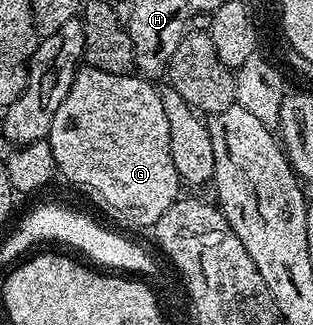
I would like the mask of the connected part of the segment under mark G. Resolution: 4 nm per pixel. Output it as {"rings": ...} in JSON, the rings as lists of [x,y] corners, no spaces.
{"rings":[[[82,66],[73,78],[67,97],[63,97],[63,105],[55,109],[55,121],[51,121],[47,141],[55,153],[60,178],[94,191],[129,227],[153,228],[155,221],[182,194],[183,184],[179,173],[175,173],[175,161],[171,161],[171,133],[167,129],[161,92],[140,74],[116,75]]]}

